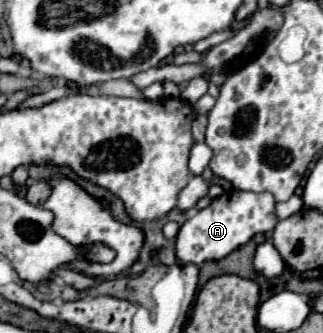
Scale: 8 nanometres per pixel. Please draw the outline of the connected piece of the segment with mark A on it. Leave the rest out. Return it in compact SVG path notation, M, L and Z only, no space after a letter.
M225 191L221 197L213 199L209 207L201 209L195 217L185 221L185 225L177 233L177 259L179 263L195 263L217 261L245 245L253 235L273 231L277 225L275 217L275 197L271 193L245 193L245 191Z

